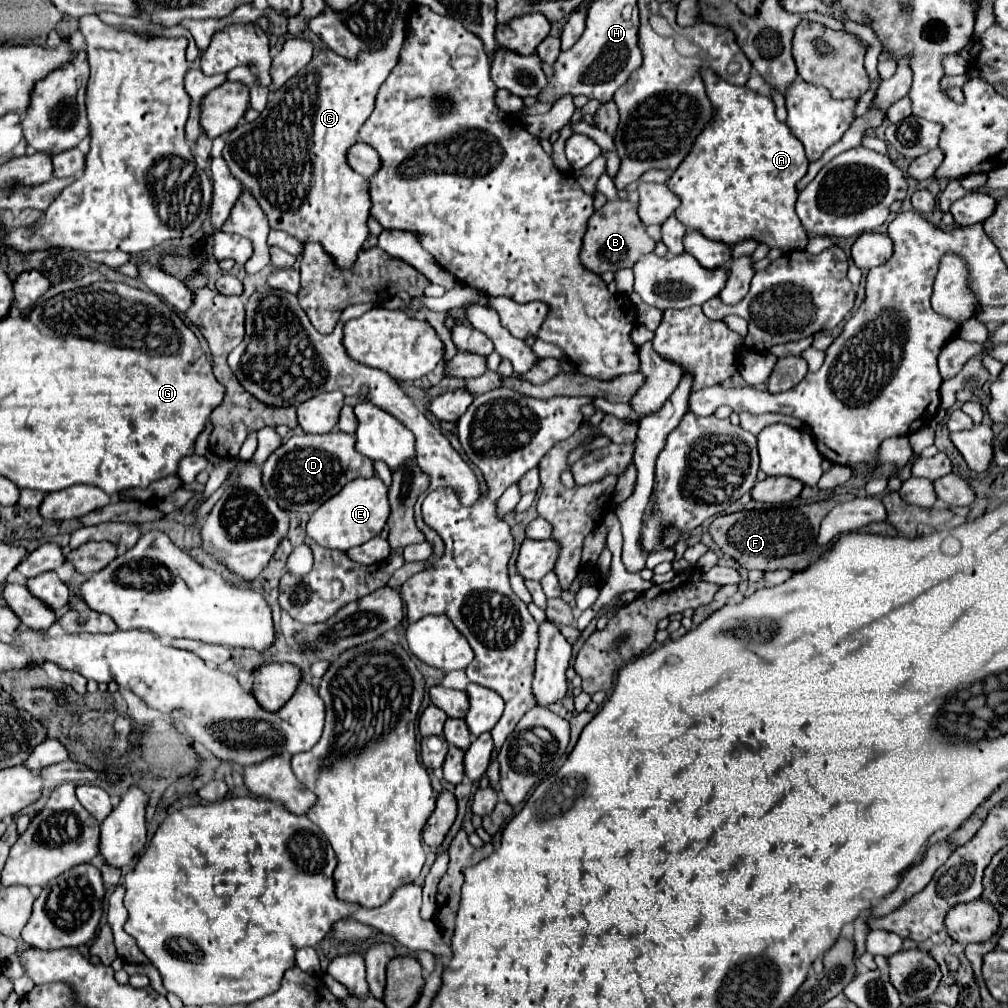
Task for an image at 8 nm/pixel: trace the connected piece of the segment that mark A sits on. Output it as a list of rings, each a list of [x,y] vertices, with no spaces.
[[[702,71],[708,97],[712,105],[716,105],[714,125],[706,127],[696,139],[688,157],[680,163],[680,167],[672,173],[666,183],[668,189],[680,197],[682,205],[676,209],[676,217],[688,229],[702,233],[712,241],[722,241],[734,247],[740,241],[754,239],[758,243],[766,243],[770,249],[778,247],[782,253],[790,253],[796,249],[806,249],[808,233],[804,231],[794,203],[798,199],[796,183],[808,171],[808,159],[804,155],[802,143],[790,133],[790,129],[780,123],[774,115],[772,99],[750,91],[748,87],[736,87],[722,79],[718,79],[712,71]]]

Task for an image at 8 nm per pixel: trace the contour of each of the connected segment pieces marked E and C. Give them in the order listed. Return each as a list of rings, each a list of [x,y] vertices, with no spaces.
[[[378,477],[356,478],[342,489],[342,493],[336,493],[326,501],[326,505],[320,505],[308,521],[308,537],[312,537],[318,545],[328,549],[340,549],[348,551],[352,547],[358,547],[378,535],[382,527],[386,525],[390,515],[388,505],[388,489]]]
[[[398,17],[388,45],[380,51],[362,53],[358,61],[348,61],[330,49],[322,49],[302,71],[286,81],[282,89],[268,97],[266,109],[256,121],[238,125],[230,131],[228,143],[222,151],[230,173],[256,197],[272,229],[286,231],[302,243],[320,243],[340,267],[350,267],[354,263],[364,239],[368,237],[370,231],[366,227],[366,219],[372,205],[368,179],[348,165],[346,153],[356,143],[358,129],[370,117],[380,85],[396,67],[398,53],[404,43],[404,25],[404,17]]]

